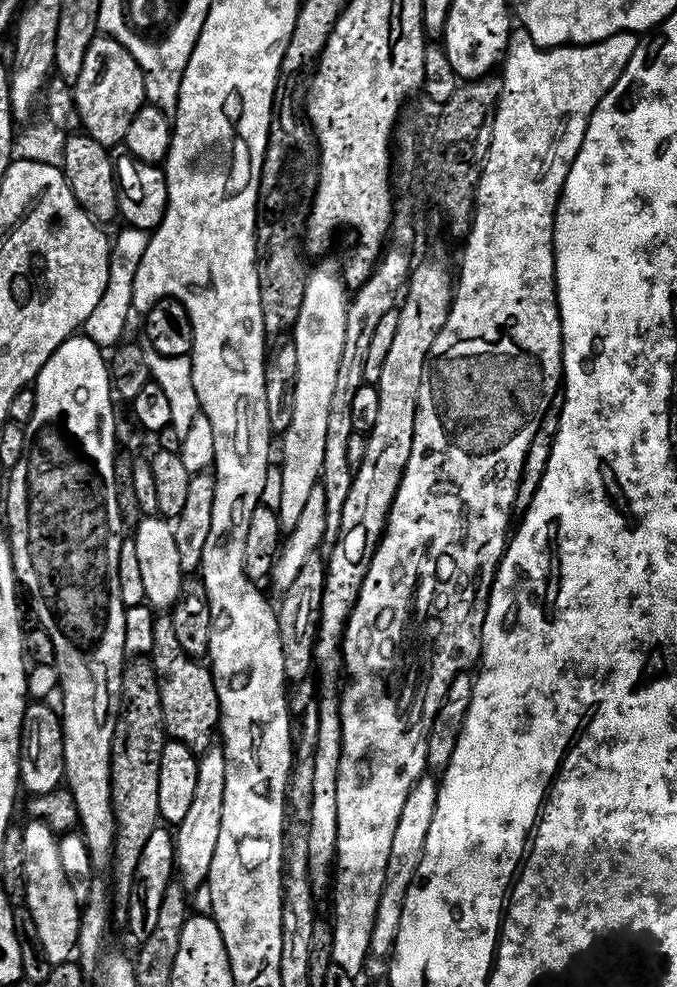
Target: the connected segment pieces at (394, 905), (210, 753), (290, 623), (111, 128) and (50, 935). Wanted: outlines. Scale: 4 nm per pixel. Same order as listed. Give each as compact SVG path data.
M427 778L421 779L412 787L406 804L402 806L401 817L398 818L398 830L394 830L394 844L390 846L390 862L384 882L384 889L380 894L380 905L376 910L376 924L372 930L371 955L387 957L396 947L396 935L402 918L402 910L406 902L408 887L412 885L412 877L416 875L416 865L426 846L426 838L430 834L430 822L434 822L434 810L438 802L438 788Z
M212 746L207 752L199 757L198 766L198 788L194 793L194 802L190 805L190 811L186 818L175 829L174 839L176 841L176 866L179 883L184 885L184 891L193 894L206 884L210 874L210 866L214 864L214 850L218 846L218 834L222 834L222 810L224 809L224 799L226 798L226 758L223 747Z
M319 555L306 558L306 564L298 573L294 586L282 593L281 604L278 604L280 618L280 638L282 654L285 658L285 674L289 681L304 682L314 672L314 653L316 651L316 630L320 627L320 611L324 597L324 573L326 564Z
M105 35L90 46L86 63L82 66L82 78L78 78L74 91L83 131L109 150L119 149L123 145L126 134L130 134L130 125L146 107L148 98L144 75L130 50Z
M32 820L29 825L24 828L26 907L32 911L34 926L38 926L38 938L42 938L42 950L46 950L49 964L66 964L77 955L80 947L82 902L66 878L57 833L42 820Z

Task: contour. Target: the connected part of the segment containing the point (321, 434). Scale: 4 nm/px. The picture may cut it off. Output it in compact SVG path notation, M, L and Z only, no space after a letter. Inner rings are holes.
M313 271L308 277L306 302L302 302L302 314L294 329L294 343L298 350L298 386L294 390L294 418L282 434L284 461L280 464L280 504L278 515L280 527L285 533L298 526L298 518L306 510L306 501L320 487L322 466L326 462L326 430L330 427L330 402L334 402L334 389L338 383L338 366L342 366L342 349L346 346L346 318L350 292L343 279L332 272Z

